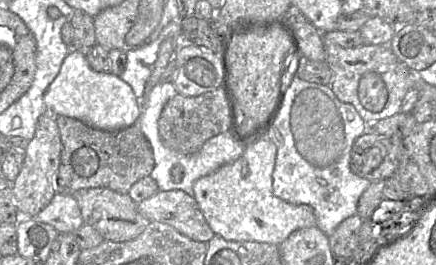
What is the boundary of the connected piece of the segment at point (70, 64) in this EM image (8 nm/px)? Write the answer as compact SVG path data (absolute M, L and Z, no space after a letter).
M70 50L44 94L48 112L78 119L100 130L119 130L138 122L140 109L132 88L111 72L93 70L80 51Z

